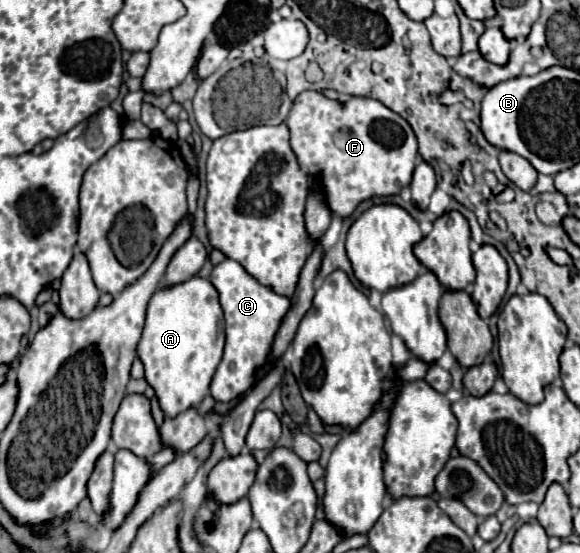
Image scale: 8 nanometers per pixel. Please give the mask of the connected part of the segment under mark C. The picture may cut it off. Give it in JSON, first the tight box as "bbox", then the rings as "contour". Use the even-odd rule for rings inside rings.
{"bbox":[209,259,291,401],"contour":[[[225,259],[223,263],[215,265],[209,281],[219,291],[221,307],[225,311],[227,321],[225,353],[215,369],[209,391],[215,397],[215,401],[231,401],[253,387],[253,383],[257,381],[257,371],[263,369],[265,363],[271,359],[273,339],[281,325],[281,319],[289,311],[291,299],[275,293],[271,287],[261,285],[233,259]]]}

